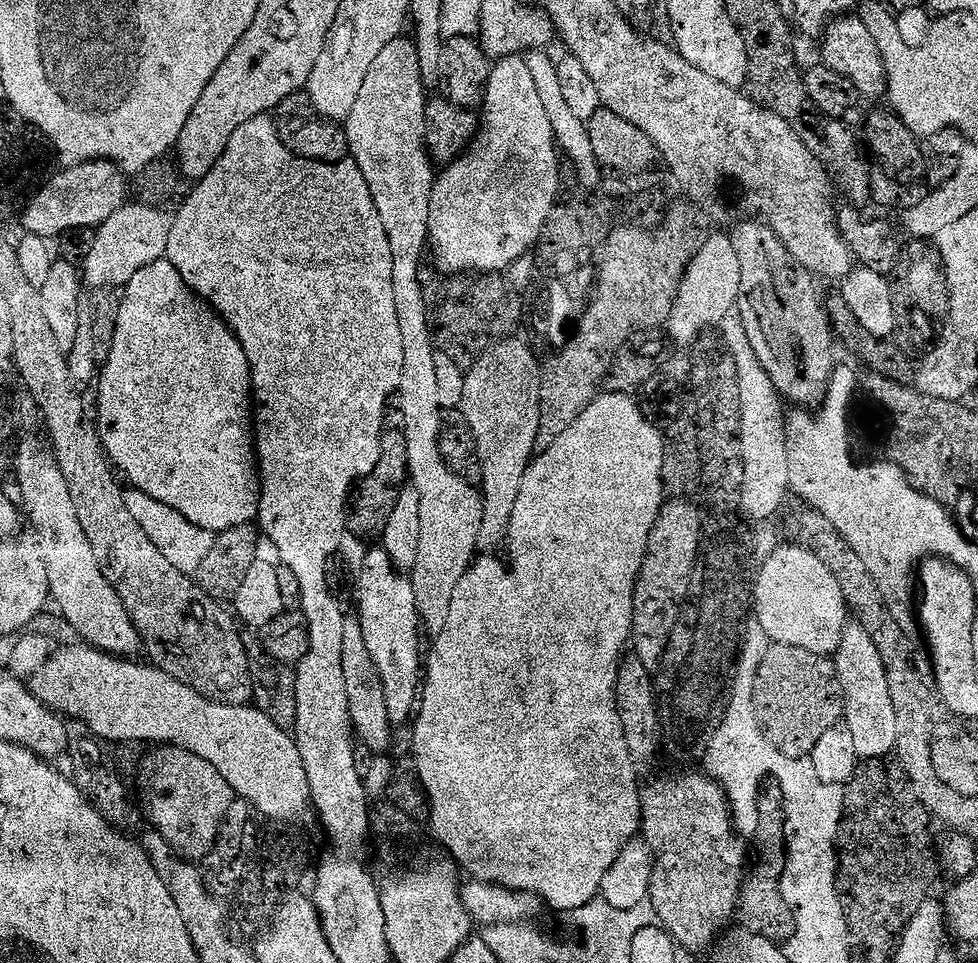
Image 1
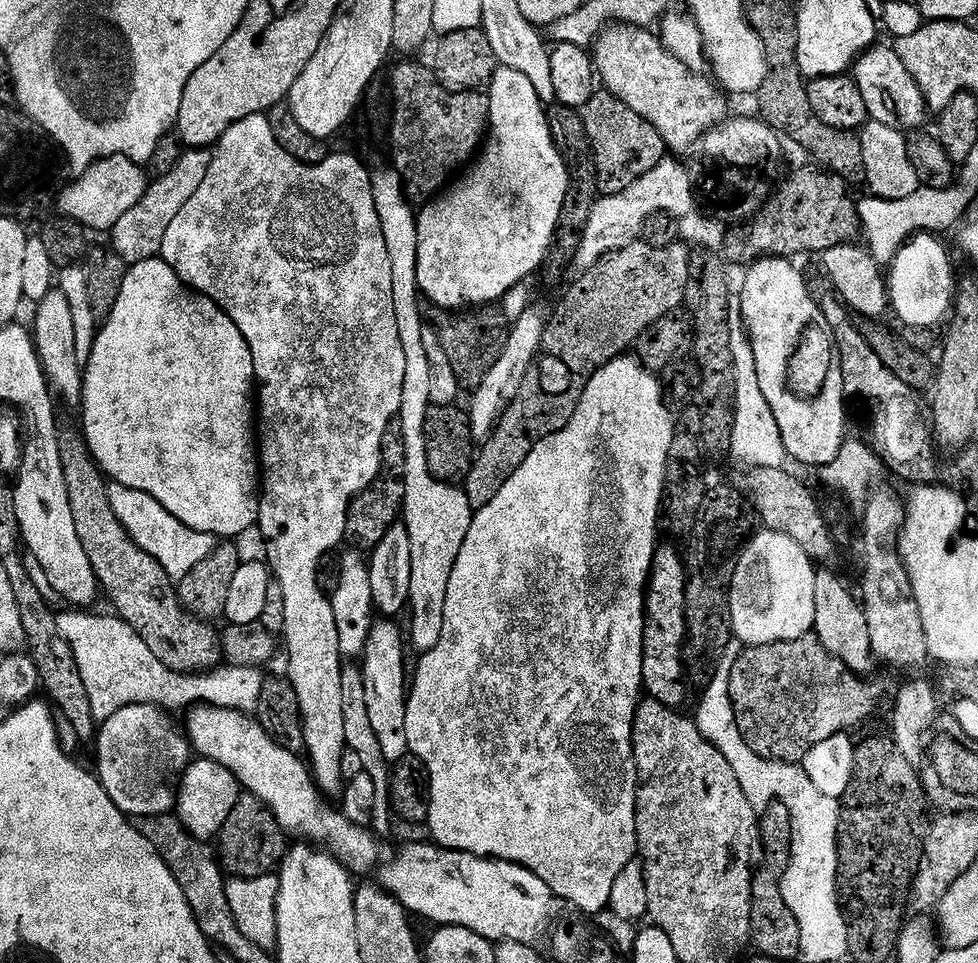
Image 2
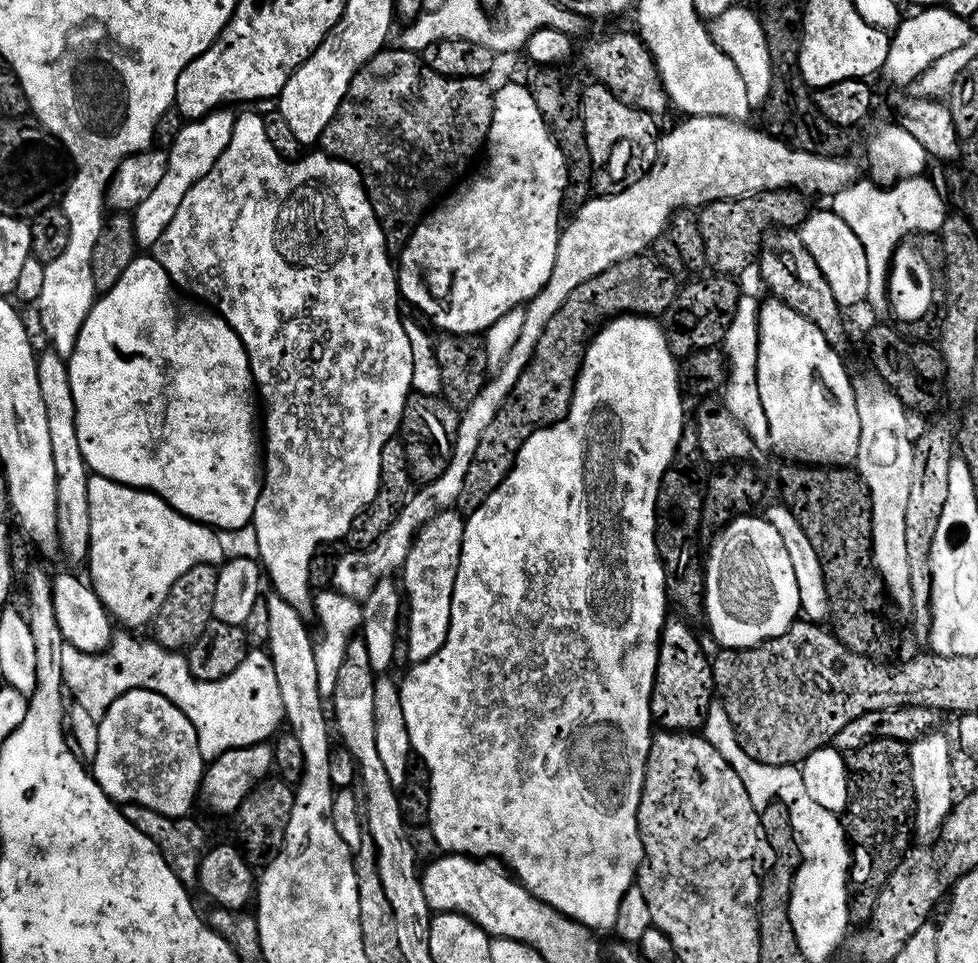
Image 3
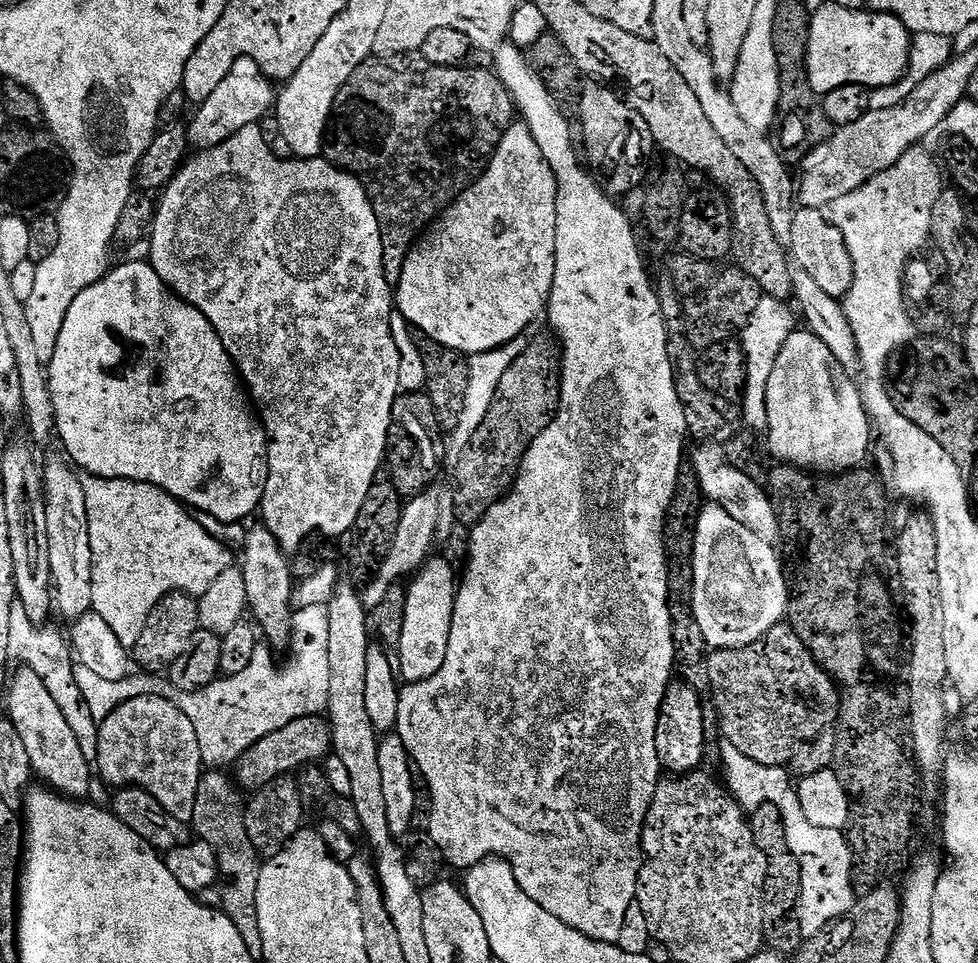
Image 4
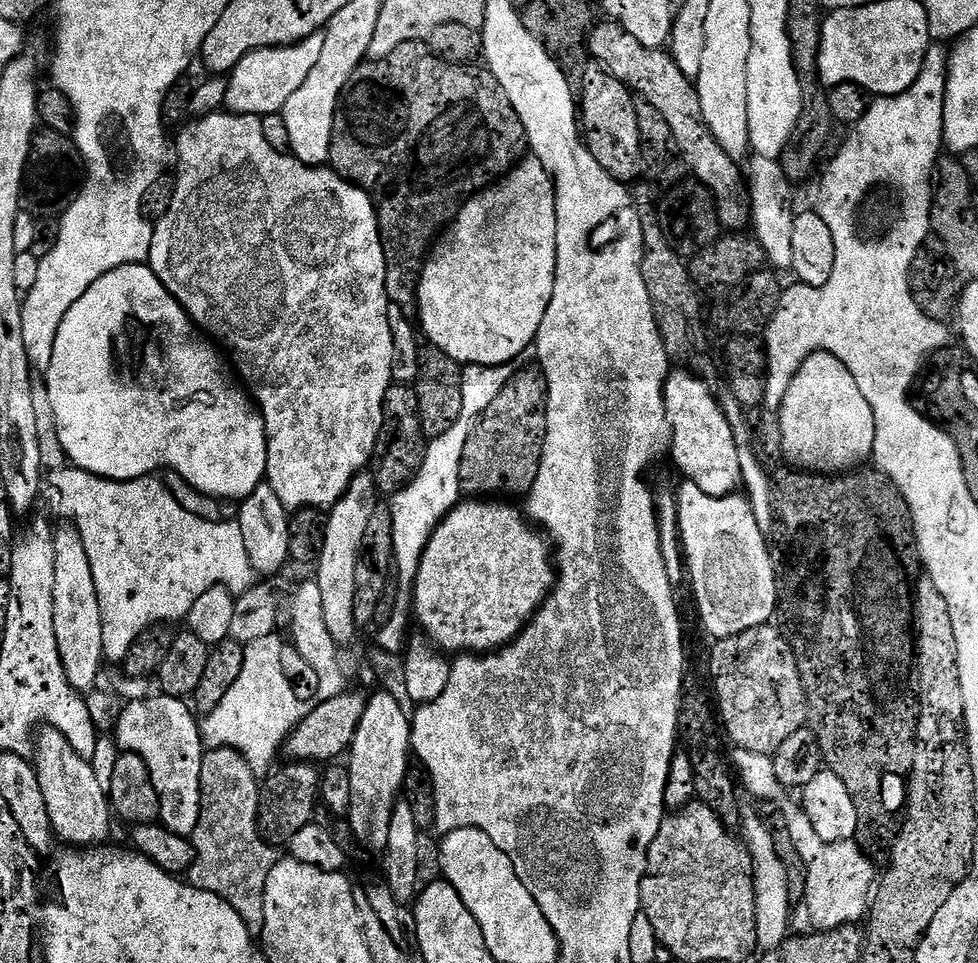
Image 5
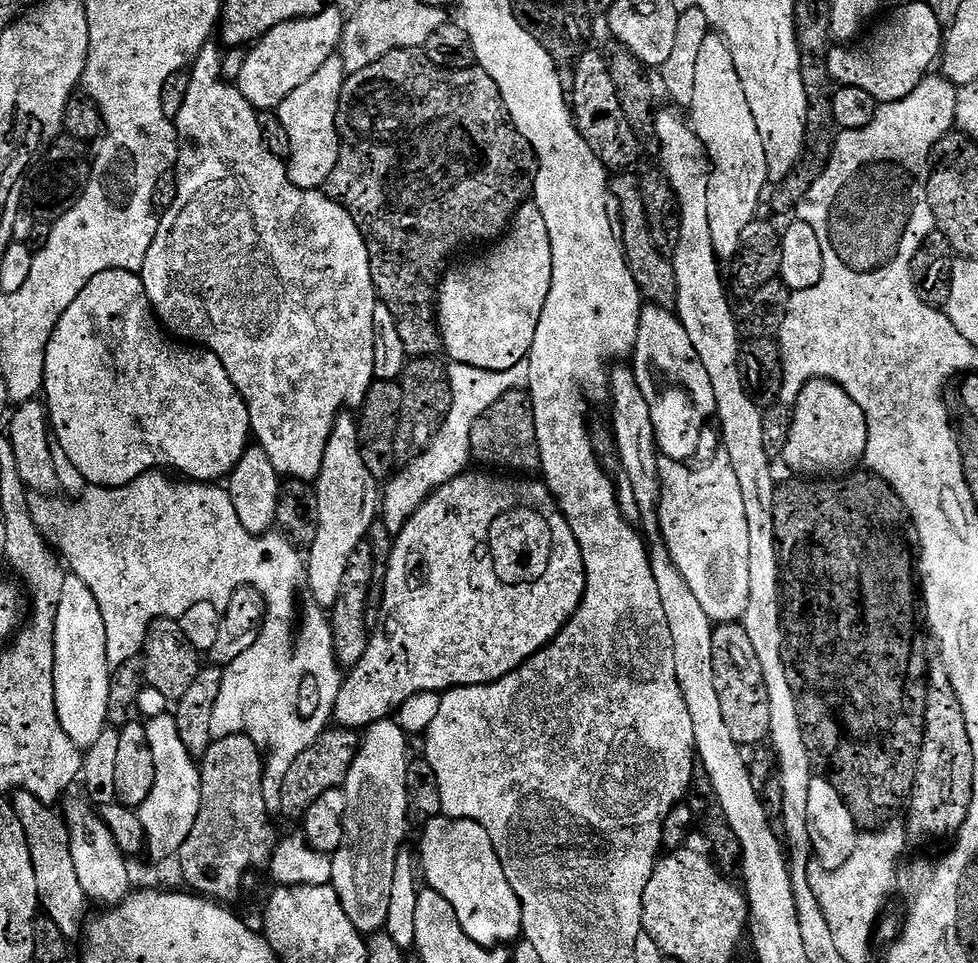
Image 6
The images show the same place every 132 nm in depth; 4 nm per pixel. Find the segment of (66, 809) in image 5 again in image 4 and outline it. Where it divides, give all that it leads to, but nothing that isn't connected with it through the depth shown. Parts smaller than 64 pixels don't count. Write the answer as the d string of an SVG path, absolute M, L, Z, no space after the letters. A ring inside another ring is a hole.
M27 666L21 667L21 672L11 677L8 700L7 719L11 720L22 734L22 742L26 745L26 754L30 754L32 771L40 776L45 785L54 792L59 792L65 798L84 798L92 788L93 765L82 754L82 746L78 746L78 738L74 738L72 722L60 709L60 704L54 702L54 694L46 688L46 682L39 674Z

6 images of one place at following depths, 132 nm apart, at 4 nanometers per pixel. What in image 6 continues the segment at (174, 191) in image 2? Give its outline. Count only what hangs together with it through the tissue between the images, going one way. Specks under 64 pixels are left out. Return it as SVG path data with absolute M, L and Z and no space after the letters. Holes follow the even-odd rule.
M329 6L317 16L291 20L274 30L270 30L265 36L261 36L249 51L246 66L242 66L242 74L238 74L238 78L234 81L237 90L242 94L242 98L246 98L246 102L250 102L257 110L279 109L281 102L290 98L290 94L294 94L294 90L298 90L298 86L302 86L302 82L310 82L310 78L314 78L314 74L318 74L322 62L337 55L340 40L344 37L345 23L345 13L340 13L335 6Z

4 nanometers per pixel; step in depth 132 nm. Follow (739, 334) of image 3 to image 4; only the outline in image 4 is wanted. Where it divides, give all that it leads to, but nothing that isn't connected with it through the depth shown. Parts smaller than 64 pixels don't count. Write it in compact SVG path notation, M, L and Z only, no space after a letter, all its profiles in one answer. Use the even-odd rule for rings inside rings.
M764 296L758 302L758 310L750 318L742 333L744 353L748 359L748 386L744 391L742 401L742 420L751 431L760 434L767 429L768 415L766 414L766 390L770 382L770 374L774 370L774 362L786 342L786 338L794 331L792 312L785 301L776 300L772 296Z

